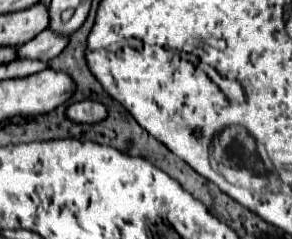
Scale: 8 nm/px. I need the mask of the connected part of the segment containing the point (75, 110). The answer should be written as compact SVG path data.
M81 100L81 102L69 104L65 114L73 122L93 124L93 122L99 122L99 120L103 120L107 116L107 108L103 104L99 104L99 102L93 102L93 100Z

